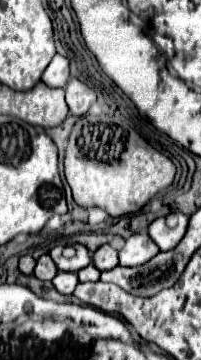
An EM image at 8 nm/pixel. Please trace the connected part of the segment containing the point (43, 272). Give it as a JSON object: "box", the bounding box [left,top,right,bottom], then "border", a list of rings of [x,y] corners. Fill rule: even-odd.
{"box":[34,254,58,280],"border":[[[44,254],[44,256],[38,258],[36,268],[34,268],[34,276],[36,276],[38,280],[52,280],[52,278],[56,276],[56,272],[58,272],[58,268],[56,268],[56,264],[50,260],[48,254]]]}

